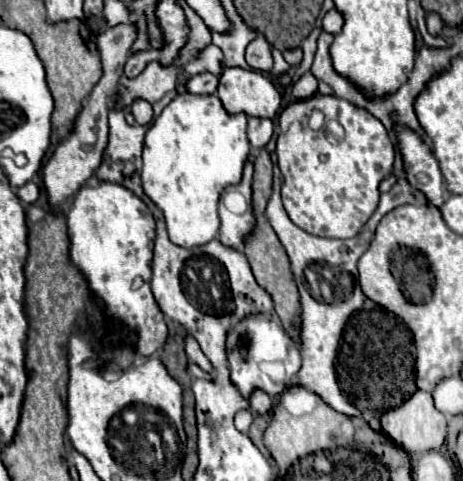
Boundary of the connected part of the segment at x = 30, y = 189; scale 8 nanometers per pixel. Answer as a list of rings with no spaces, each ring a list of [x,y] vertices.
[[[27,182],[27,184],[23,184],[23,186],[17,190],[17,196],[19,196],[21,202],[31,204],[31,202],[35,202],[35,200],[39,198],[39,186],[37,186],[35,182]]]

